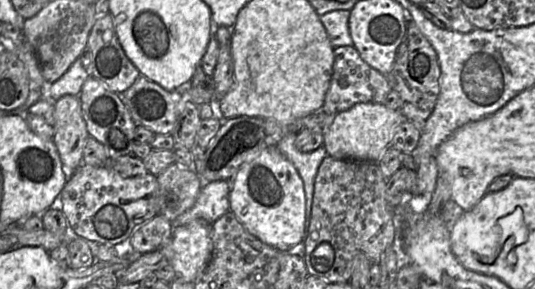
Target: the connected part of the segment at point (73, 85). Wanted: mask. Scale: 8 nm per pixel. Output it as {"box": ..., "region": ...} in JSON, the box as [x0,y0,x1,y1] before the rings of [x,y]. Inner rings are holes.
{"box":[41,57,88,103],"region":[[[79,57],[57,81],[44,83],[44,88],[41,89],[42,99],[55,103],[64,95],[78,96],[87,77],[88,72]]]}

